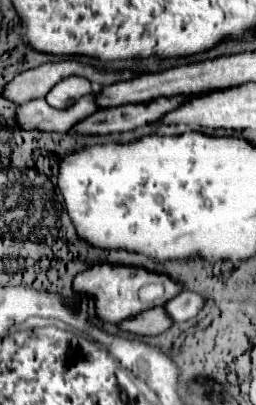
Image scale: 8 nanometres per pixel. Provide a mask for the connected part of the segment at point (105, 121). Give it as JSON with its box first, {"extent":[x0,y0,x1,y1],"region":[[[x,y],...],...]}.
{"extent":[72,97,188,135],"region":[[[186,97],[180,99],[160,99],[160,101],[150,101],[150,105],[122,105],[114,109],[104,109],[96,111],[84,121],[78,121],[72,131],[78,135],[108,135],[108,133],[124,133],[132,131],[140,125],[158,121],[164,117],[168,111],[176,109],[182,101],[188,101]]]}

